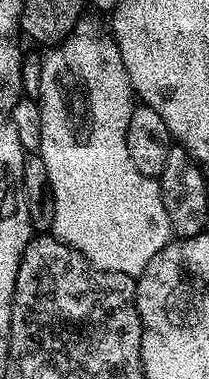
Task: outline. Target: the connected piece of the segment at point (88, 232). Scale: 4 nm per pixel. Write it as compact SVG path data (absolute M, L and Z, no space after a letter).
M87 21L77 23L71 35L67 35L62 42L55 44L49 51L52 52L47 52L44 55L42 93L38 100L42 113L42 145L38 154L42 157L42 161L46 161L48 186L54 201L54 221L52 222L51 234L66 245L70 245L78 254L86 257L86 261L90 261L90 265L94 265L98 269L139 277L146 269L149 261L173 238L173 233L170 221L166 217L166 205L162 205L159 182L138 173L138 169L134 169L134 165L130 161L130 153L126 149L126 125L130 125L130 113L134 106L134 92L130 85L130 77L126 73L126 65L122 65L122 53L118 49L116 40L105 28L103 31L98 24L87 23Z

